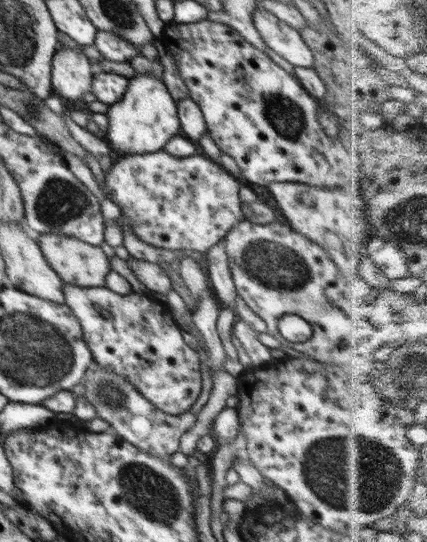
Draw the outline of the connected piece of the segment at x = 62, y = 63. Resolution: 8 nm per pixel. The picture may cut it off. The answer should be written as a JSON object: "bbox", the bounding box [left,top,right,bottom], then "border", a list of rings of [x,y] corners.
{"bbox":[52,45,95,106],"border":[[[62,45],[52,57],[52,88],[55,95],[65,99],[69,106],[82,106],[83,95],[91,91],[91,82],[95,74],[89,59],[78,48]]]}

